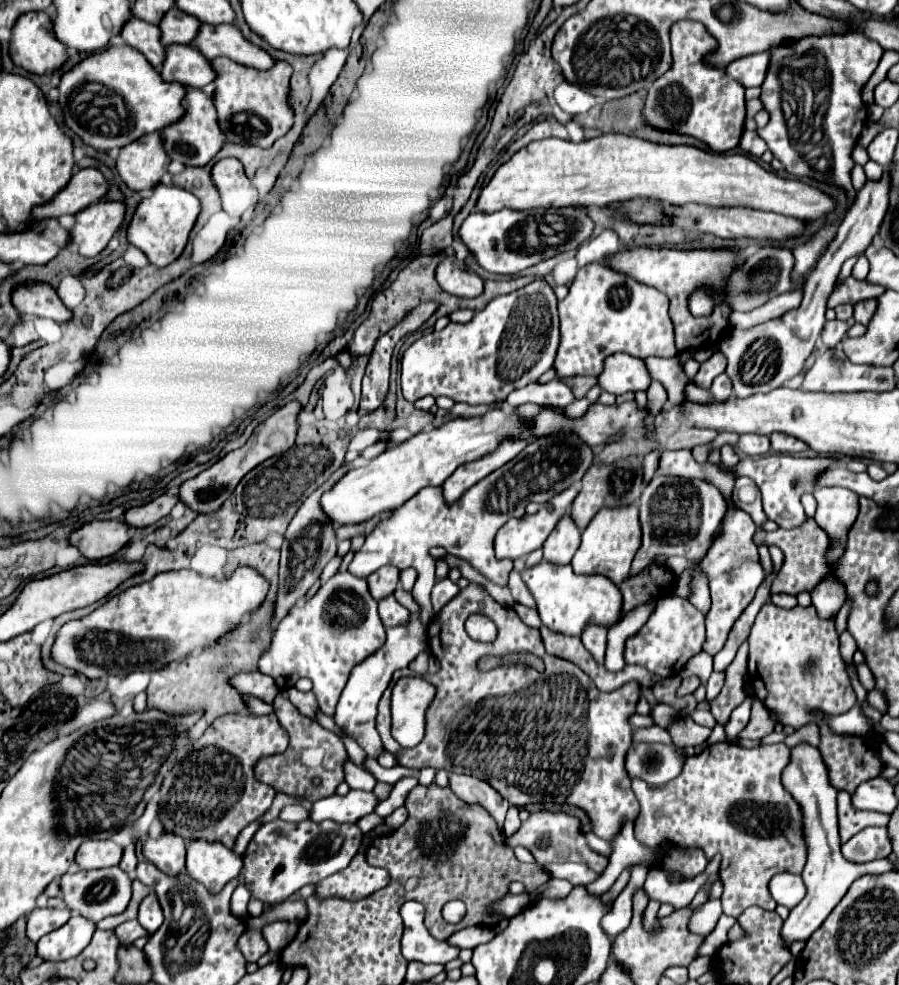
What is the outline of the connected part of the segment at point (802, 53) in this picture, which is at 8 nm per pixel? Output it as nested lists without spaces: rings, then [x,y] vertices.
[[[862,34],[824,36],[822,40],[810,36],[810,40],[796,40],[782,48],[772,48],[770,72],[762,84],[760,100],[770,112],[770,124],[758,130],[758,136],[768,144],[768,150],[784,164],[788,174],[798,178],[810,176],[846,190],[850,204],[856,196],[850,182],[854,168],[852,148],[868,118],[860,90],[876,70],[882,52],[878,42]]]

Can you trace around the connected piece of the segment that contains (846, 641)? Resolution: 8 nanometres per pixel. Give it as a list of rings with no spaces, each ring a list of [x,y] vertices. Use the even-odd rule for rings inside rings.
[[[848,630],[840,636],[840,652],[842,652],[842,658],[844,658],[848,664],[854,666],[852,656],[854,656],[854,652],[856,652],[856,644],[854,644],[854,638],[850,636]]]

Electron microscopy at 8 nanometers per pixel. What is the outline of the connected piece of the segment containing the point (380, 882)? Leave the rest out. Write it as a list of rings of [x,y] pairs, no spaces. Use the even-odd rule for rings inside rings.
[[[364,854],[354,856],[354,864],[350,868],[344,868],[342,872],[336,872],[334,876],[328,876],[326,880],[318,882],[314,888],[314,894],[324,898],[344,898],[344,900],[362,900],[384,886],[388,886],[390,876],[384,868],[374,868],[366,862]]]

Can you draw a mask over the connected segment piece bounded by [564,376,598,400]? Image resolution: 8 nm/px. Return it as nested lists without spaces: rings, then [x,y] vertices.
[[[576,376],[574,380],[564,380],[564,382],[572,388],[574,396],[580,400],[580,398],[584,398],[584,396],[586,396],[586,392],[588,392],[592,386],[596,386],[596,384],[598,384],[598,378],[590,378],[590,376]]]

